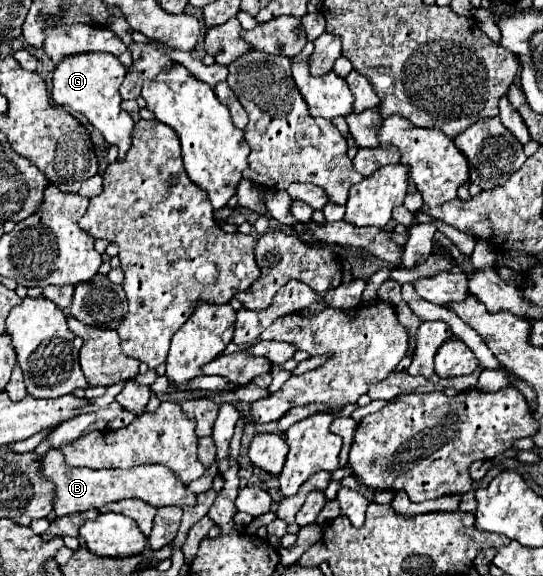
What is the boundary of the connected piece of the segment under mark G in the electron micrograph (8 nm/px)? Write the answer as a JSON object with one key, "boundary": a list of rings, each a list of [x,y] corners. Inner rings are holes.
{"boundary":[[[77,54],[75,58],[65,58],[57,64],[53,74],[53,100],[69,110],[79,110],[87,120],[103,134],[103,138],[119,148],[119,158],[123,158],[131,146],[133,118],[121,110],[119,86],[125,78],[125,66],[113,54]]]}

